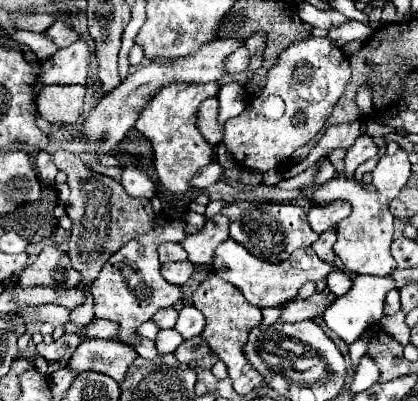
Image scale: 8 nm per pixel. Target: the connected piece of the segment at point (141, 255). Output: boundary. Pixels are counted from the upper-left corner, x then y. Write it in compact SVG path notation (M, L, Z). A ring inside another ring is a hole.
M155 230L137 236L107 260L107 264L99 272L99 278L91 284L95 316L119 322L119 338L123 342L135 342L133 334L145 320L149 320L159 308L173 306L181 298L181 286L167 284L167 280L159 276L161 264L157 260L157 248L159 238L155 238Z

